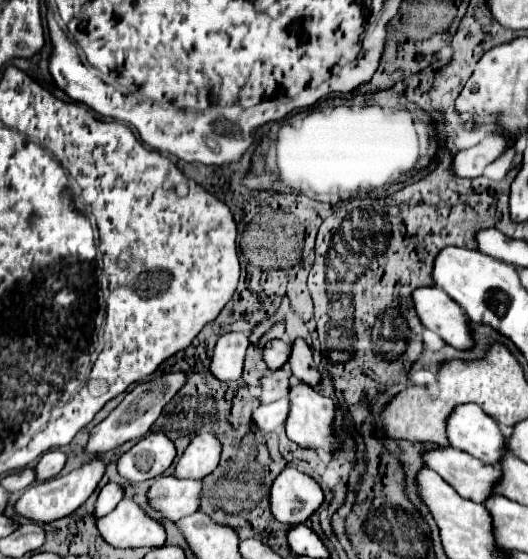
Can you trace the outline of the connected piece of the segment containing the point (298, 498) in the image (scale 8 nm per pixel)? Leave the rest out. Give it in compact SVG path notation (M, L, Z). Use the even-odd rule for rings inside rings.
M283 469L271 487L271 513L281 523L305 523L323 501L319 483L297 469Z

